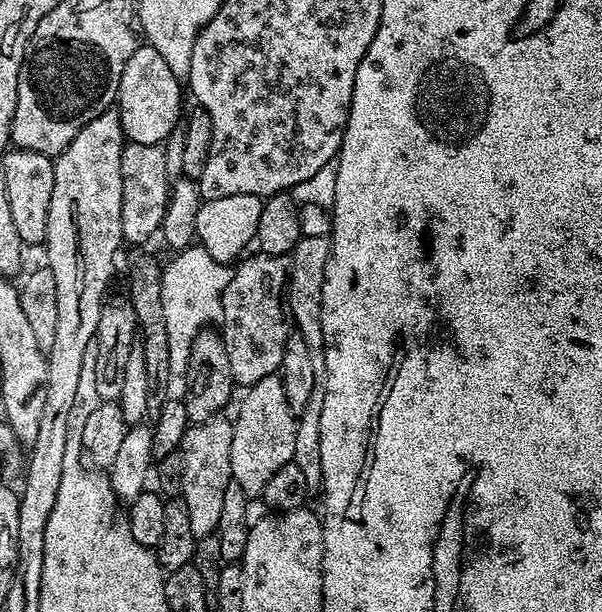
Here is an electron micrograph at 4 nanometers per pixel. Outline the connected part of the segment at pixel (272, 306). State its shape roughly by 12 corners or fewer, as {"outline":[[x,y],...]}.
{"outline":[[288,257],[234,265],[221,335],[239,386],[276,375],[293,335]]}

